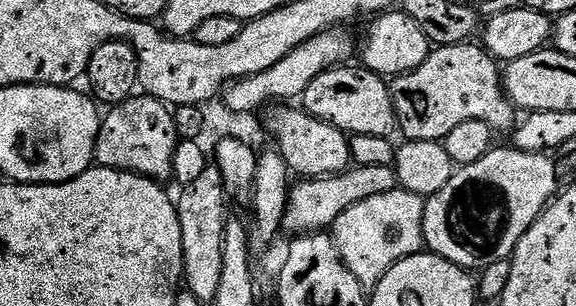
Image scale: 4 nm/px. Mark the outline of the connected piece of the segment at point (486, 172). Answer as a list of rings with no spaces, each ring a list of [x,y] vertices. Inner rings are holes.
[[[494,147],[489,150],[487,155],[483,155],[483,159],[479,159],[470,165],[460,166],[460,168],[454,172],[453,178],[447,183],[447,187],[443,187],[443,191],[439,191],[434,197],[428,198],[425,202],[425,214],[423,215],[424,248],[430,253],[437,253],[443,259],[455,263],[460,269],[466,271],[480,271],[486,269],[491,263],[510,260],[515,251],[515,247],[519,243],[519,239],[523,239],[525,232],[536,223],[538,215],[543,212],[546,205],[548,205],[559,192],[559,186],[557,186],[557,165],[549,157],[552,156],[550,156],[548,152],[525,153],[523,150],[514,147],[507,147],[507,149]]]

